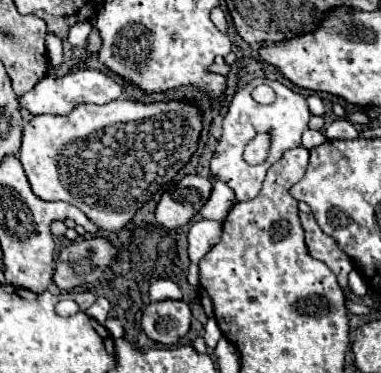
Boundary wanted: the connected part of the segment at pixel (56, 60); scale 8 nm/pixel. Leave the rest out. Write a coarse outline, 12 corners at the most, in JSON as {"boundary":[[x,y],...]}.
{"boundary":[[47,35],[47,53],[53,67],[63,61],[61,39]]}

